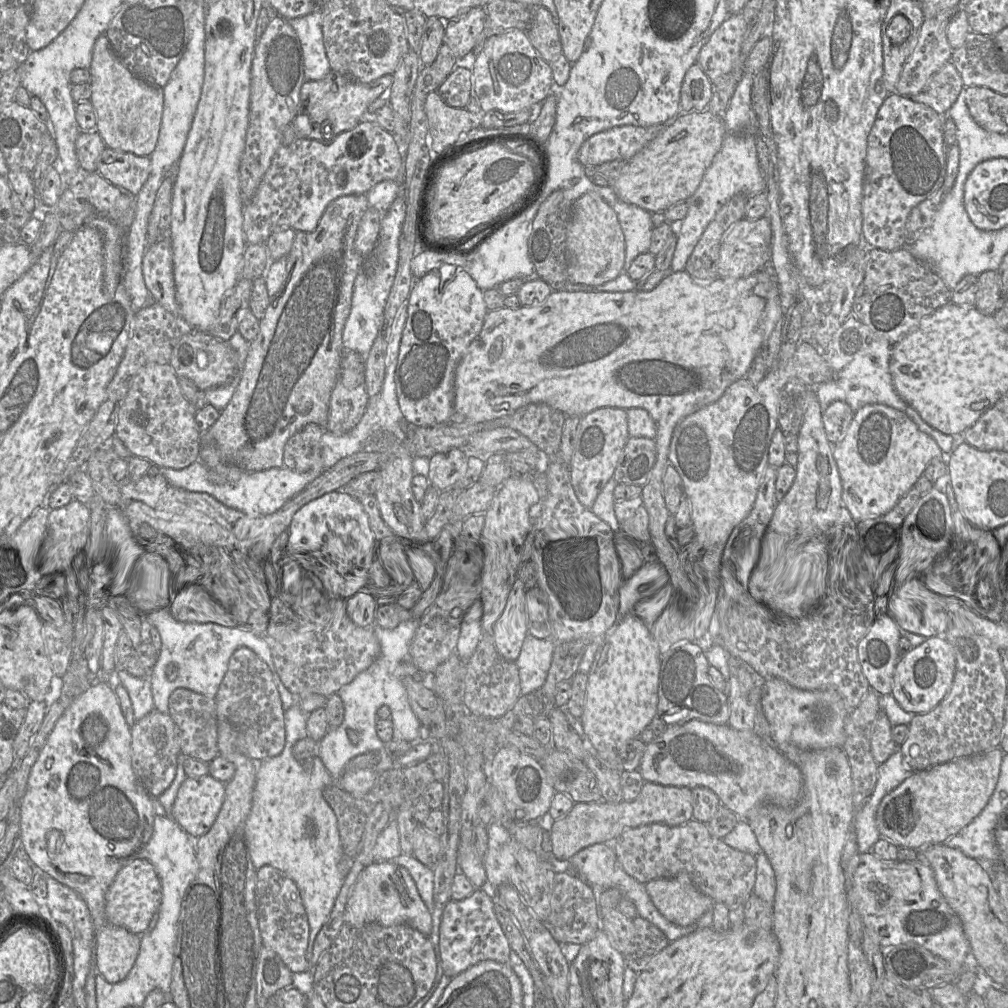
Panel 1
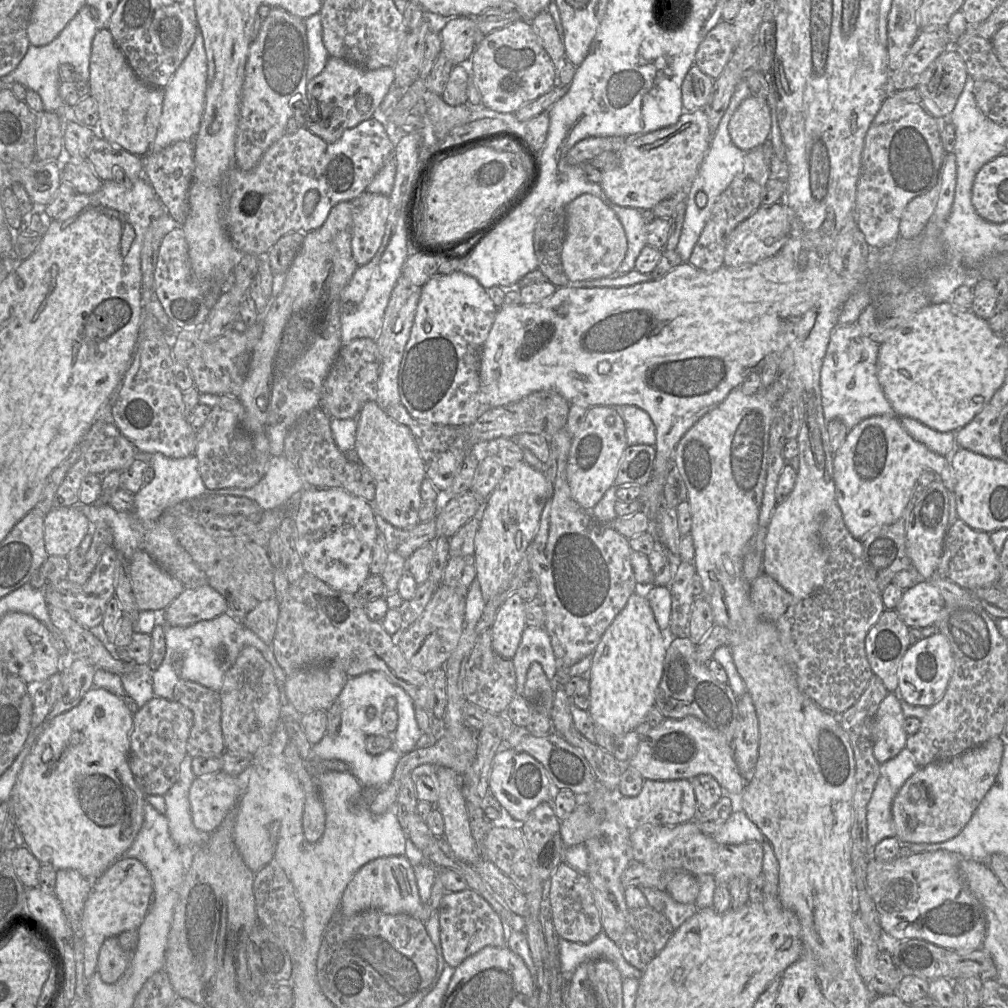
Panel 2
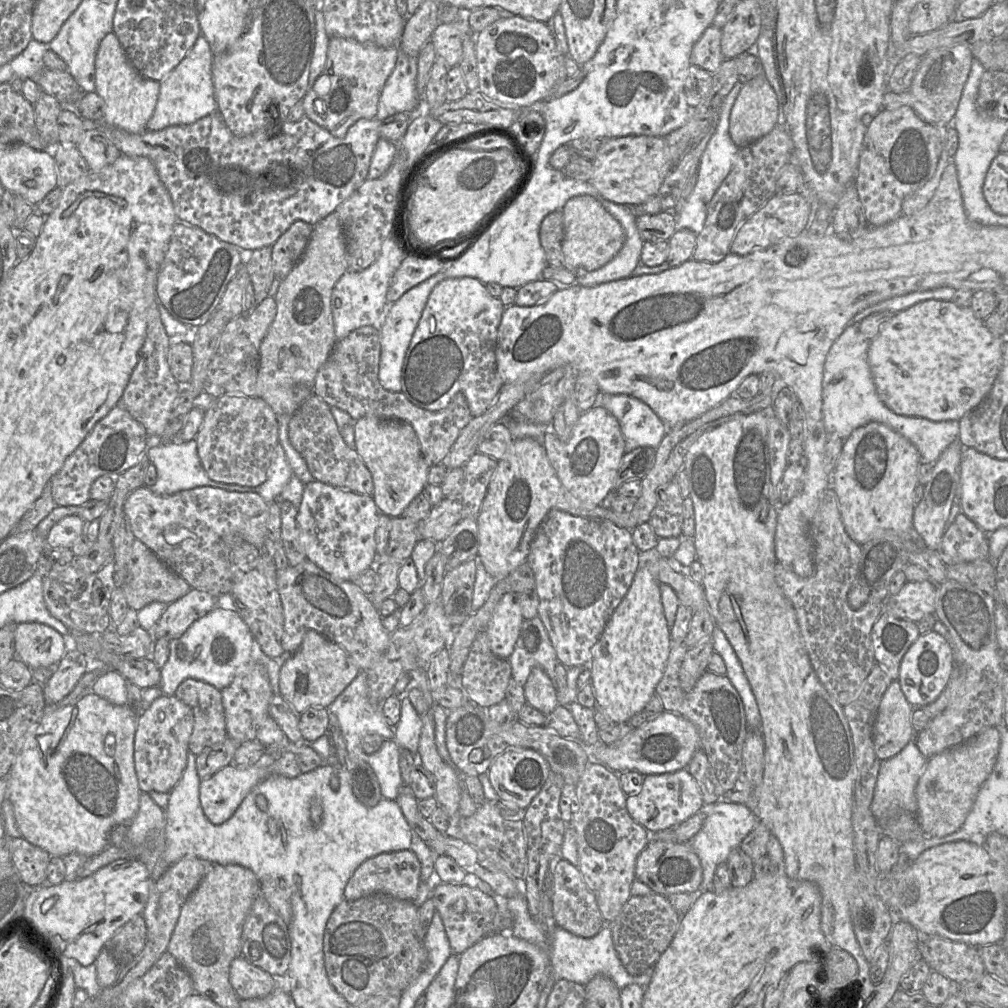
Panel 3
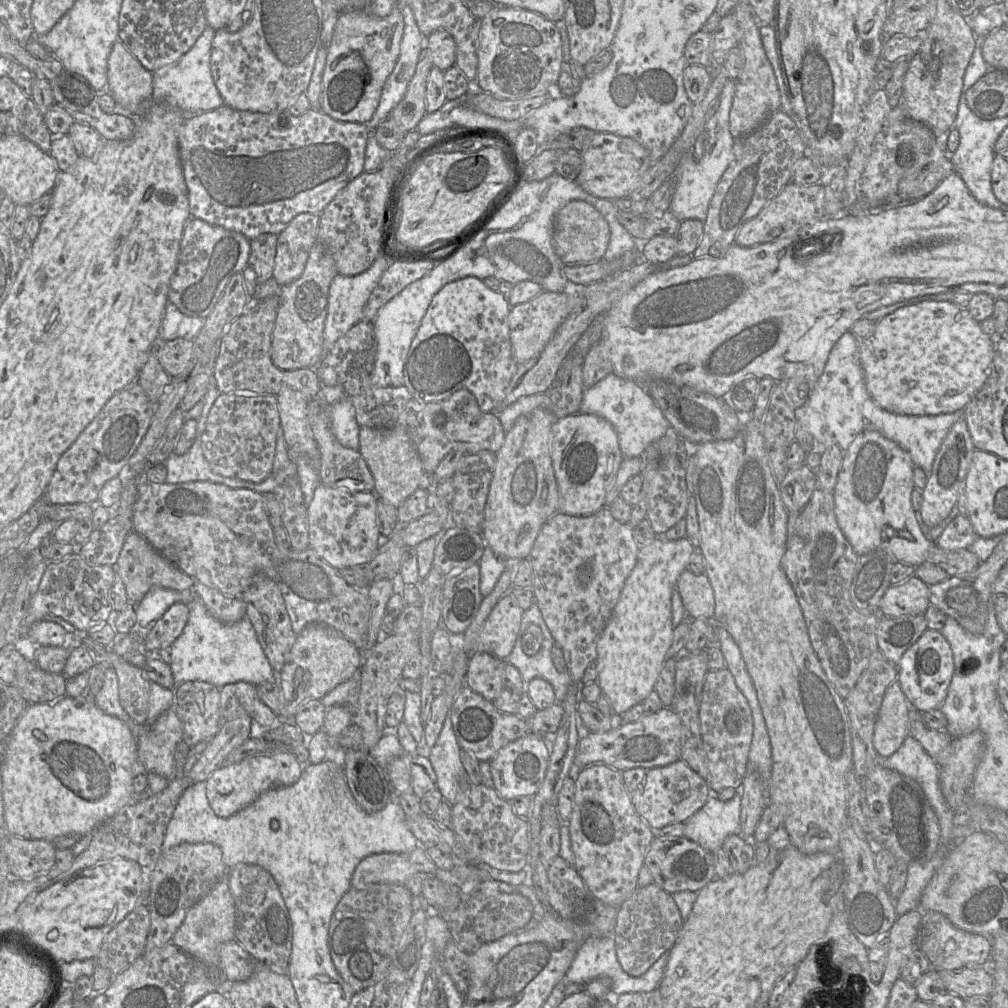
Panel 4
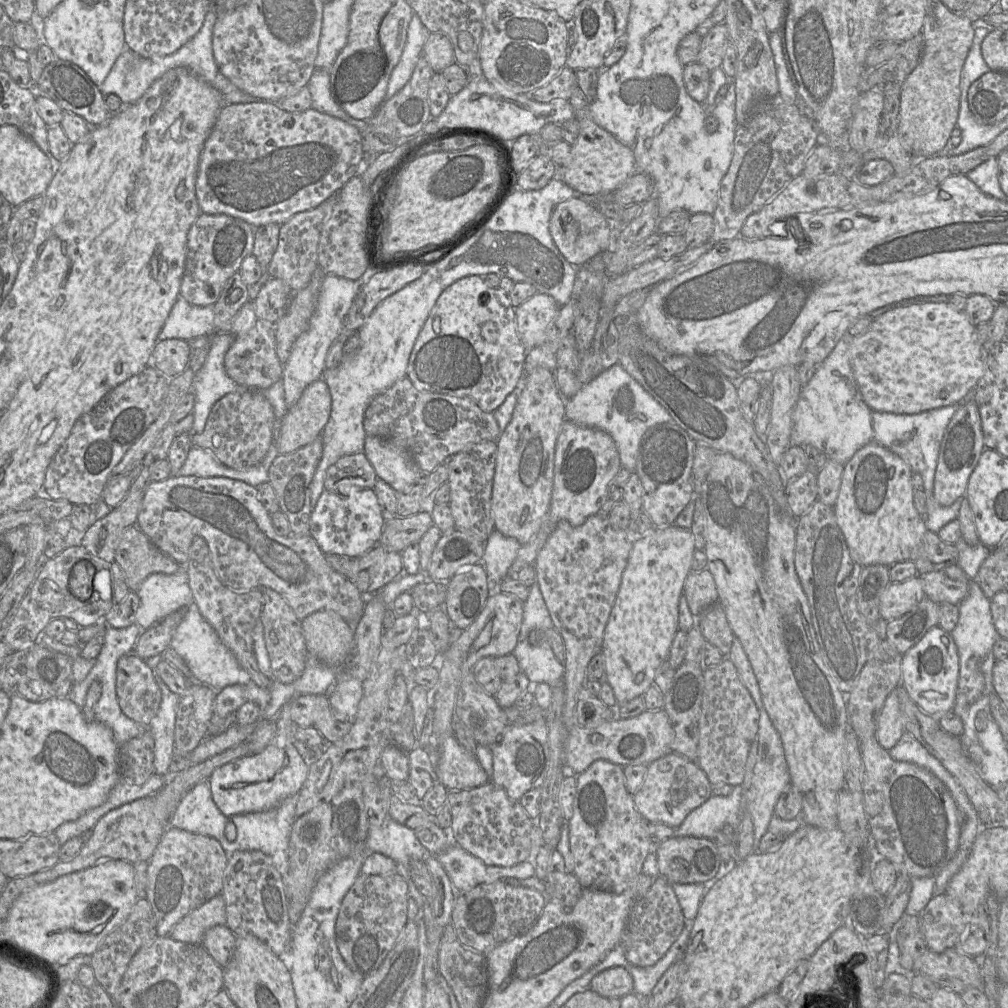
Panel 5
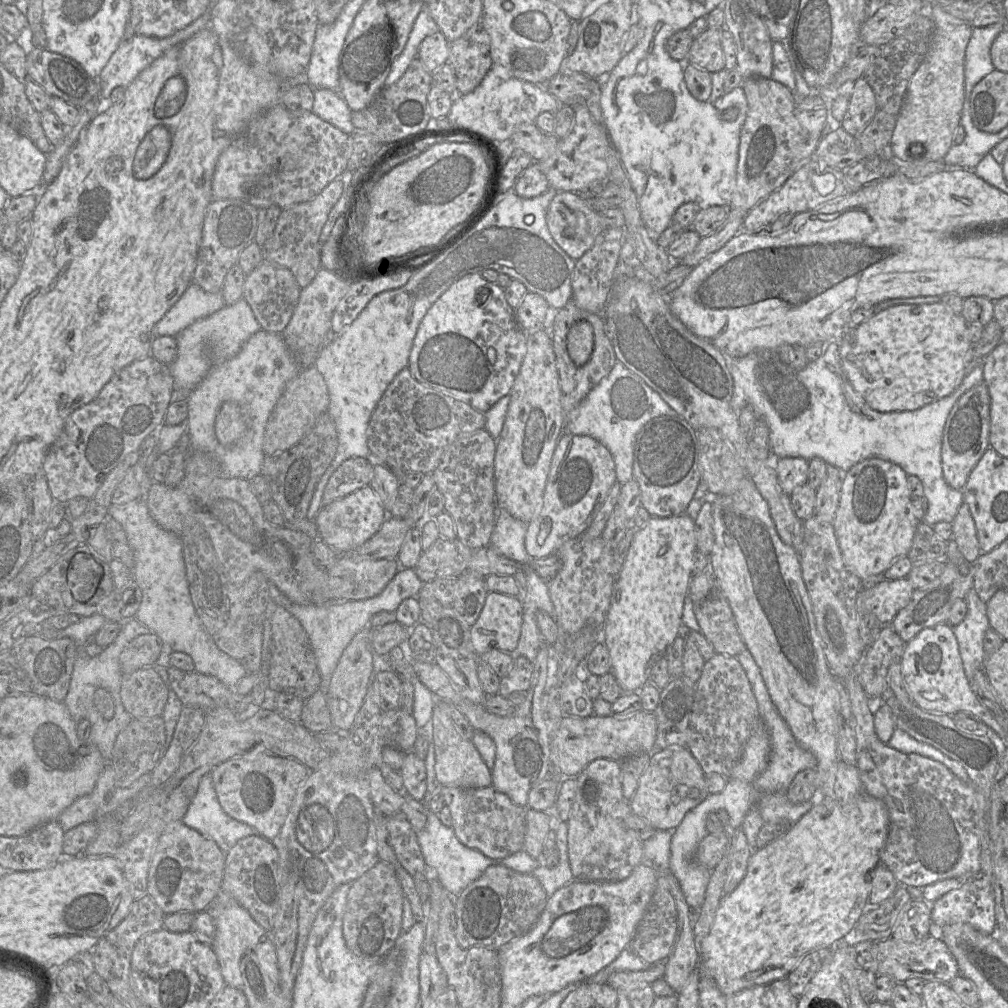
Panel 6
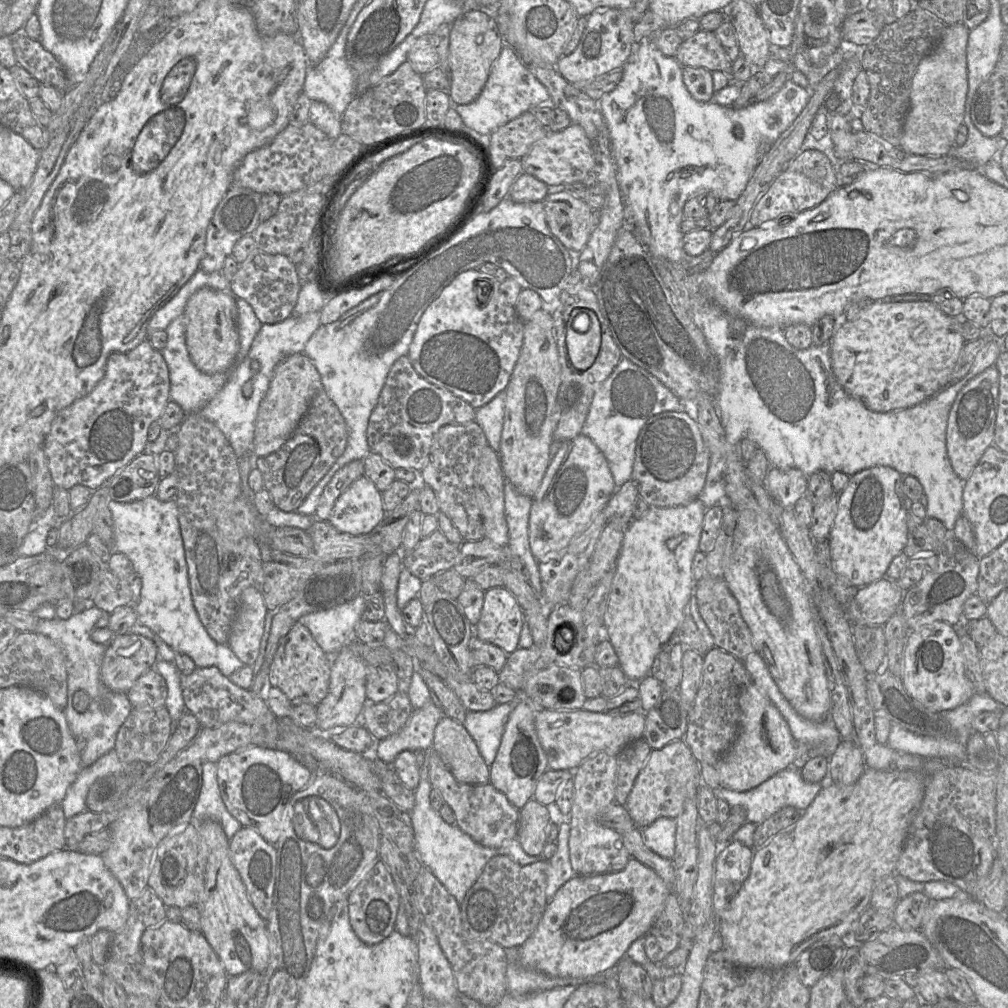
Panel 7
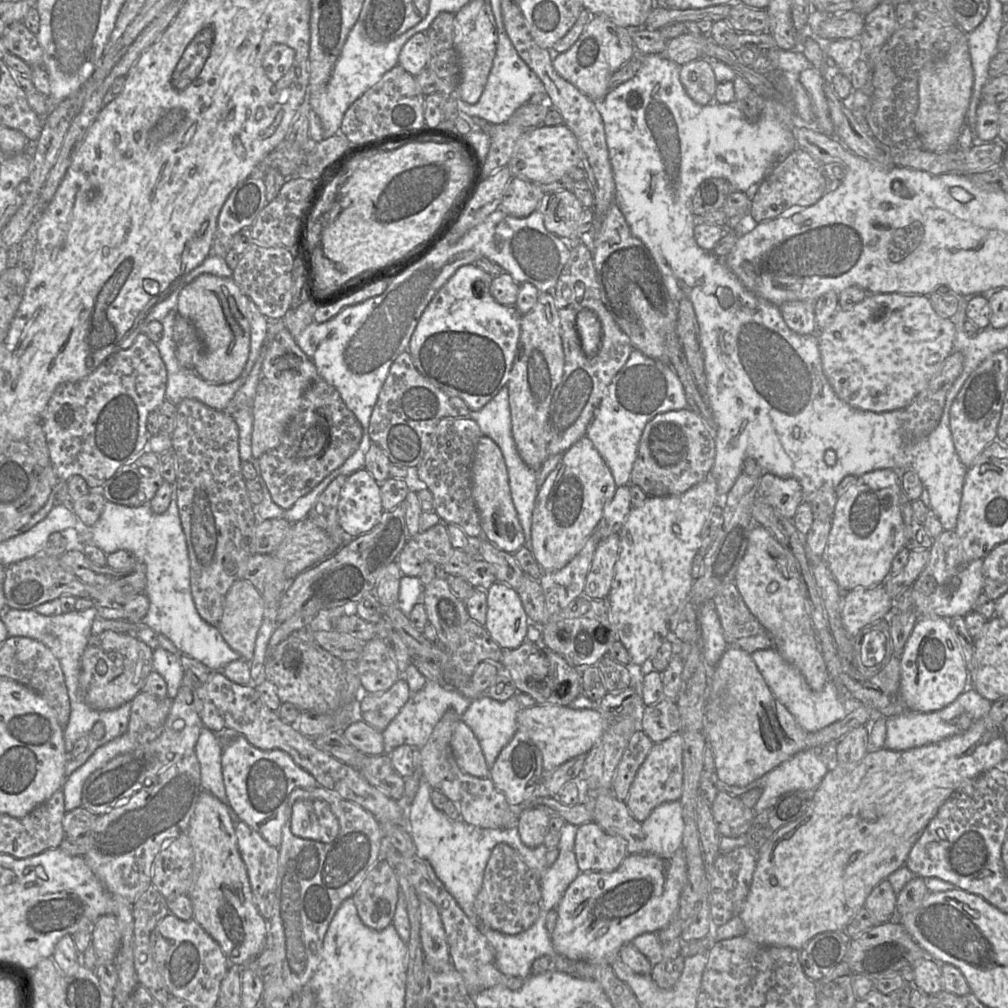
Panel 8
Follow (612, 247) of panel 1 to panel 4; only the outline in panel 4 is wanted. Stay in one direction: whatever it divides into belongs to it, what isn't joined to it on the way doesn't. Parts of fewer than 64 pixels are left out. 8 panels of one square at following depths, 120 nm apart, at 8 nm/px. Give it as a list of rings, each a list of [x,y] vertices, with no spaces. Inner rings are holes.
[[[573,200],[554,219],[553,244],[564,265],[589,264],[601,260],[610,242],[610,228],[603,215],[590,203]]]

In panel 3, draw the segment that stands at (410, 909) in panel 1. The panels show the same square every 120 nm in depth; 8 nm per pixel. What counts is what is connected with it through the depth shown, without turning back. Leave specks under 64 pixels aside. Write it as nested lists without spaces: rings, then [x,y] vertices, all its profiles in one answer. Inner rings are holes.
[[[410,849],[378,854],[356,868],[345,886],[344,899],[353,901],[382,892],[401,900],[414,901],[420,883],[420,870],[420,862]]]

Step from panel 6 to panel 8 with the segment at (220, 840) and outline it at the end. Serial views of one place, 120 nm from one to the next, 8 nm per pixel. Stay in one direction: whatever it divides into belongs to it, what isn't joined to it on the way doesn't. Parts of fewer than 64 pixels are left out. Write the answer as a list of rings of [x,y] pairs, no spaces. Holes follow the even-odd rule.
[[[208,728],[201,729],[194,752],[200,765],[200,780],[203,791],[210,792],[226,805],[230,819],[237,824],[239,818],[229,804],[223,782],[221,758],[225,743],[220,735]]]

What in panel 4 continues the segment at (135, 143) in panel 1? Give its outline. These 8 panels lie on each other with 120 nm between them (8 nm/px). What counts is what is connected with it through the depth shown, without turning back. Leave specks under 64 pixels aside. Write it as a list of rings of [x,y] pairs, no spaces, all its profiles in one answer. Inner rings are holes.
[[[118,39],[110,52],[107,66],[107,91],[114,97],[116,108],[113,113],[131,116],[132,112],[145,100],[151,99],[153,93],[153,73],[141,63]]]

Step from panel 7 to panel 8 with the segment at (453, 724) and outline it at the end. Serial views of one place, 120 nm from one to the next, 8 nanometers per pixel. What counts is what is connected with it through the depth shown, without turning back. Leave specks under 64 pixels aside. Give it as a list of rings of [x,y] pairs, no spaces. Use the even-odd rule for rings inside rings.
[[[459,720],[454,728],[450,746],[459,768],[474,777],[489,777],[485,757],[473,731]]]

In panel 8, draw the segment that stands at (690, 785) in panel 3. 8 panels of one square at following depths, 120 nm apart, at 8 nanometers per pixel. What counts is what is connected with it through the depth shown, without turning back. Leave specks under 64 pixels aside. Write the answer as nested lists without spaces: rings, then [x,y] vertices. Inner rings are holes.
[[[677,733],[668,739],[653,744],[645,761],[639,768],[625,801],[632,817],[644,822],[658,806],[679,801],[683,790],[683,738]]]

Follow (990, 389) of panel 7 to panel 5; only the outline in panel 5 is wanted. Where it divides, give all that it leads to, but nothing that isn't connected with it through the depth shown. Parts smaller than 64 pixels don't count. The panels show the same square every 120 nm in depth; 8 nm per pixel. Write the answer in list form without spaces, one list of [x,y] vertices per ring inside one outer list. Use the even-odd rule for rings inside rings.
[[[974,400],[961,405],[950,419],[940,443],[933,482],[933,498],[943,507],[965,495],[969,477],[985,449],[978,407]]]

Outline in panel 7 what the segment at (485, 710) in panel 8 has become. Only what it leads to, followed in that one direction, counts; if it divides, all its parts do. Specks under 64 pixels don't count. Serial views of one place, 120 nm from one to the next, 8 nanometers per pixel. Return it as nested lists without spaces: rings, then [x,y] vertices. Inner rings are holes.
[[[517,691],[517,695],[509,703],[496,704],[488,711],[467,712],[463,724],[488,767],[492,766],[496,758],[510,713],[523,700],[524,694]]]

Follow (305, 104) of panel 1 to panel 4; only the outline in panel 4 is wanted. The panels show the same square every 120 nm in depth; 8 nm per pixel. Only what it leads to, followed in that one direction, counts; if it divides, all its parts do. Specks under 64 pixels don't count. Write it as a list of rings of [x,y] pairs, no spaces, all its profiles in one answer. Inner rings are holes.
[[[399,6],[384,18],[372,15],[366,8],[341,12],[327,50],[319,110],[338,121],[369,122],[379,105],[383,86],[399,58],[403,31],[404,20]]]

